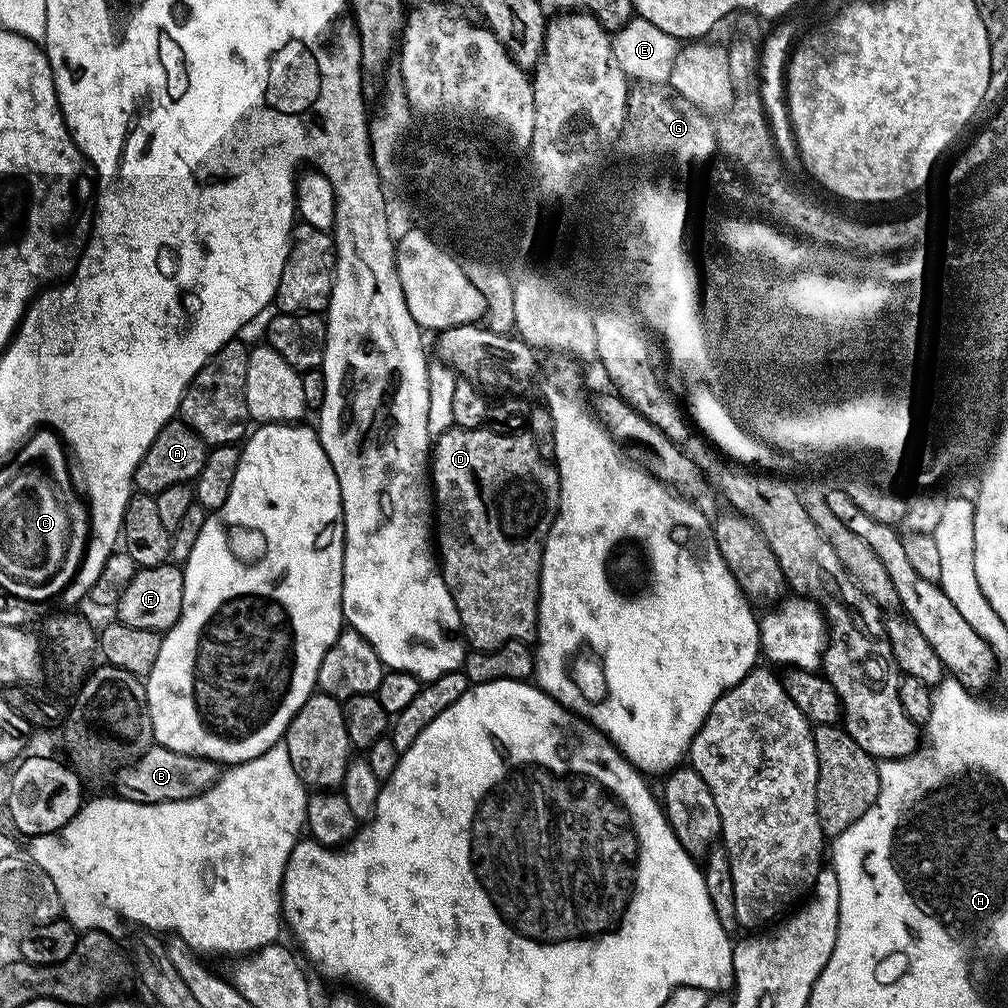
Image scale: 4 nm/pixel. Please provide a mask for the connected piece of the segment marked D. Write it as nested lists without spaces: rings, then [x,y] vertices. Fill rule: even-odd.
[[[453,426],[435,437],[430,452],[438,564],[454,598],[463,635],[478,652],[494,650],[511,640],[532,642],[536,639],[536,623],[540,617],[540,567],[544,540],[560,510],[560,469],[547,455],[544,457],[540,453],[530,433],[528,430],[496,432],[491,426]]]

